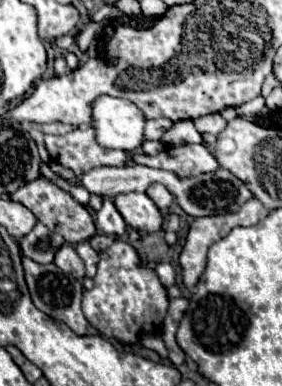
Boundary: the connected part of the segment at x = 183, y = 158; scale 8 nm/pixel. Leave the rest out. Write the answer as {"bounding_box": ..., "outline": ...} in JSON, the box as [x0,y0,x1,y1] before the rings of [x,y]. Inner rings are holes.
{"bounding_box":[132,145,220,177],"outline":[[[182,145],[182,147],[164,147],[158,155],[132,155],[134,163],[146,163],[148,167],[168,169],[180,177],[200,175],[204,171],[216,171],[220,165],[214,155],[204,145]]]}

